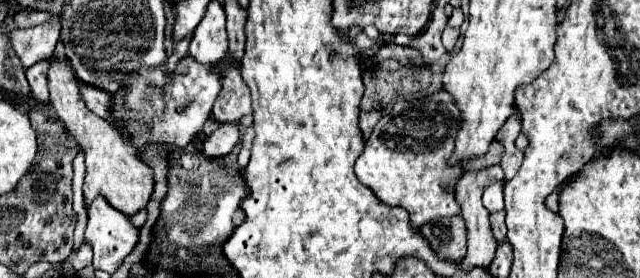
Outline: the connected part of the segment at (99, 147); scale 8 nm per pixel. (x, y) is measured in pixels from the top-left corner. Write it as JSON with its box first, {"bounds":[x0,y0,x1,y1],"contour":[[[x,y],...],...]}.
{"bounds":[47,56,153,217],"contour":[[[54,56],[49,61],[49,73],[47,73],[47,83],[49,83],[49,93],[51,93],[51,105],[57,113],[57,117],[63,121],[65,129],[77,139],[83,155],[85,155],[85,183],[83,183],[83,199],[85,199],[85,207],[89,207],[93,203],[95,197],[105,197],[107,203],[115,209],[119,209],[121,213],[125,213],[127,217],[139,213],[141,209],[145,209],[151,193],[153,193],[153,171],[149,169],[149,165],[145,165],[141,161],[141,155],[135,153],[135,149],[123,141],[123,137],[119,137],[119,133],[115,131],[115,127],[111,123],[107,123],[105,119],[97,117],[83,101],[81,91],[79,91],[79,83],[77,77],[73,75],[73,69],[64,59],[55,59]]]}

